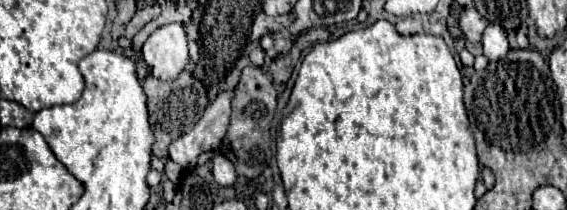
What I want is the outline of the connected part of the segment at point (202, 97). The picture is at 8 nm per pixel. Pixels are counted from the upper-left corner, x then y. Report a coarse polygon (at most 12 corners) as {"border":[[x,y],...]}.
{"border":[[190,72],[174,82],[142,80],[152,154],[166,158],[174,138],[208,106]]}

